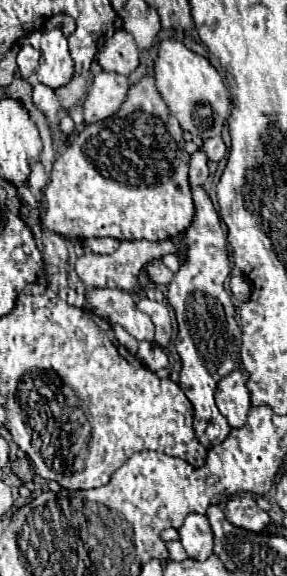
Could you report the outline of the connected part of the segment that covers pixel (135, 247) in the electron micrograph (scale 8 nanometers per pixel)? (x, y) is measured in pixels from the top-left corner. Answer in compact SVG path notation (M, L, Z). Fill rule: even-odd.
M135 240L135 242L121 242L121 246L113 254L83 254L77 258L75 272L83 280L87 288L121 288L121 290L133 290L137 284L137 276L141 268L153 260L161 258L169 252L177 252L175 244L171 240L161 240L161 242L149 242L149 240Z

